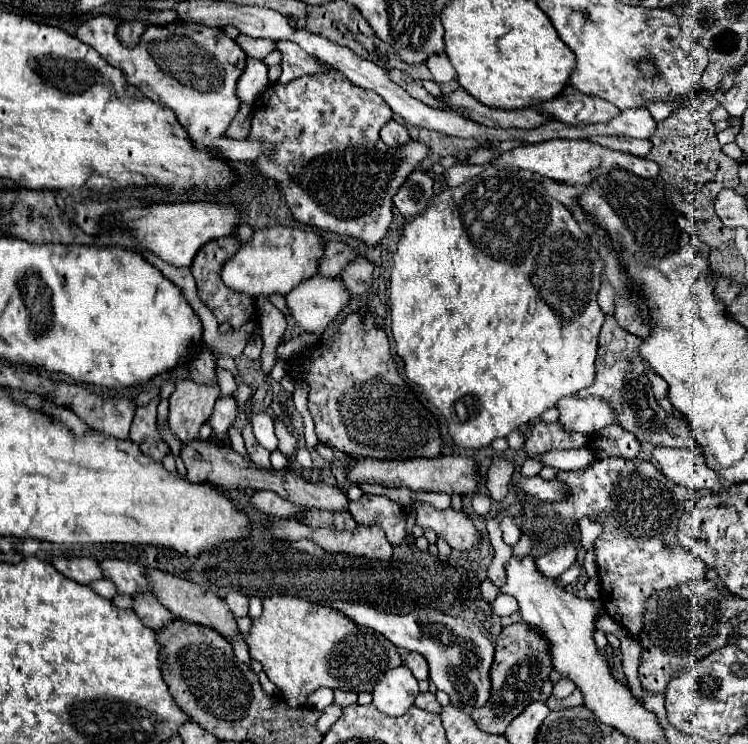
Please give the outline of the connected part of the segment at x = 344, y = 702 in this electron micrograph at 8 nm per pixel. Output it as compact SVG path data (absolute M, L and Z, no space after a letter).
M334 690L334 702L336 702L340 708L346 708L346 706L350 706L350 704L356 702L356 694L344 692L344 690Z

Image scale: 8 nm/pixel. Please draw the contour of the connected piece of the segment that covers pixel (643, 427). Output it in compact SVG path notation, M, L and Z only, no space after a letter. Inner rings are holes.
M606 314L604 326L600 330L598 340L598 356L596 356L596 380L592 386L578 392L580 398L596 396L600 400L606 400L616 410L618 424L636 434L640 442L650 442L654 446L672 446L672 448L690 448L696 444L694 434L690 432L690 424L686 420L678 420L674 416L668 416L660 404L654 400L652 384L646 376L646 362L642 362L642 356L638 348L642 346L642 338L630 336L624 328L618 328L618 322L614 316Z

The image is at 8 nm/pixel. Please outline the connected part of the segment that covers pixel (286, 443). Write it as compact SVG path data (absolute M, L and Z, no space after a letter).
M276 420L276 436L278 436L278 450L286 458L290 458L294 454L294 450L296 450L296 438L288 432L284 422L280 422L280 420Z

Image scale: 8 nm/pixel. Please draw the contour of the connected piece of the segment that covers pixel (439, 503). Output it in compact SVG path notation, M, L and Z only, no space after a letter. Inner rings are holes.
M418 492L416 494L416 500L422 500L422 502L428 502L428 504L432 504L434 508L450 508L450 496L446 496L446 494L426 494L426 492Z

